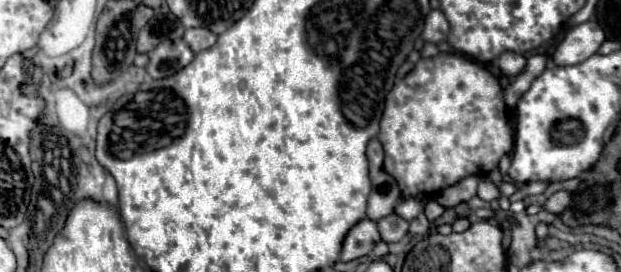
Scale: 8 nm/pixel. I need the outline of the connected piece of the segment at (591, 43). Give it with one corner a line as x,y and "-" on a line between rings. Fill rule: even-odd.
590,19
586,23
580,23
576,27
572,27
564,39
558,43
552,61
558,67
564,65
578,65
582,61
586,61
588,57
592,57
598,47
604,43
604,31
598,25
596,19

